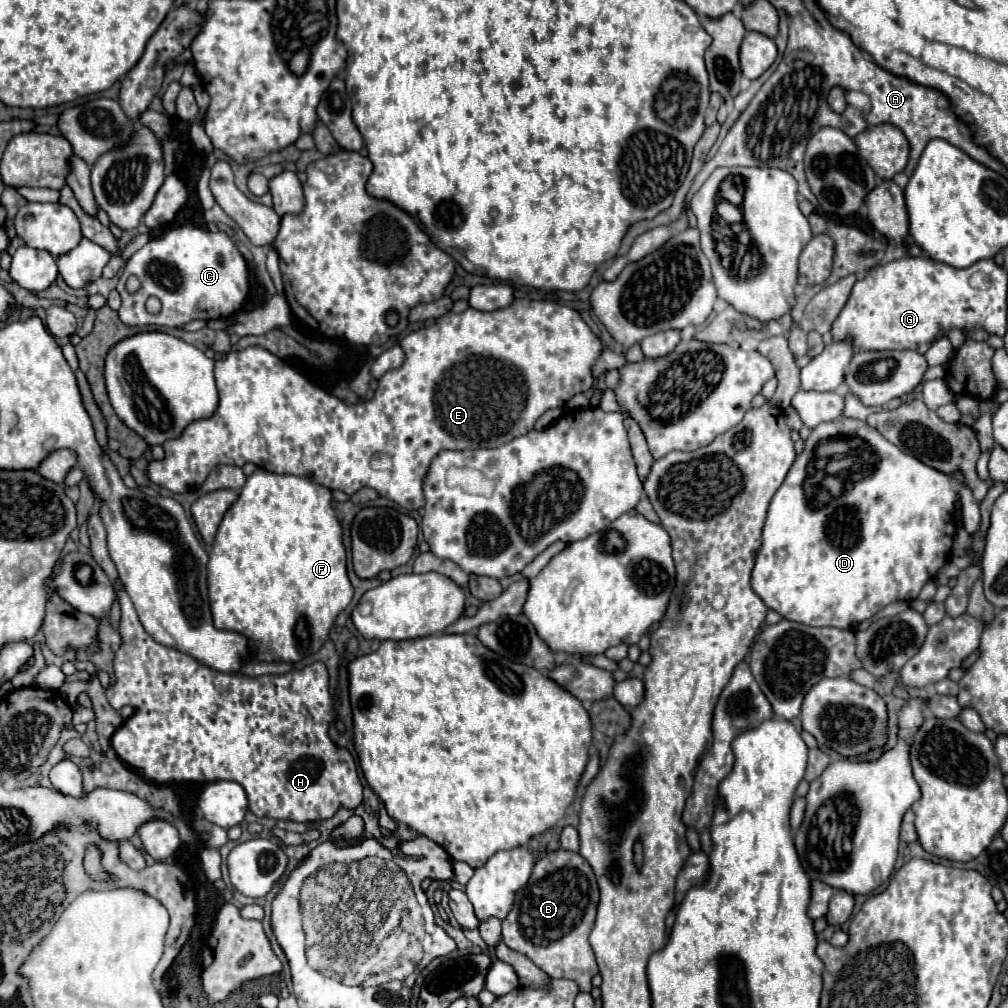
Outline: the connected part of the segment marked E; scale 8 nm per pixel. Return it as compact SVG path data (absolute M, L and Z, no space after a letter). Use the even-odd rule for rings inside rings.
M518 298L514 300L510 306L494 310L494 312L478 312L474 308L468 308L460 314L456 312L448 312L444 316L440 316L436 320L436 324L428 326L428 328L420 328L416 332L410 332L400 346L406 352L406 360L400 368L386 372L380 378L380 386L374 392L372 400L366 400L364 404L352 404L346 406L342 400L338 400L336 396L324 392L322 388L310 384L300 372L296 372L292 366L288 366L284 360L276 358L274 354L270 354L268 350L260 348L260 346L250 346L238 352L230 352L224 360L216 362L216 388L218 388L218 408L214 410L212 416L208 418L200 418L190 422L184 432L178 438L166 440L164 442L164 452L166 456L162 460L152 460L148 464L148 480L168 488L170 492L182 492L182 486L194 486L194 484L202 484L206 480L206 476L210 474L210 470L216 464L236 464L242 466L244 462L252 462L258 468L264 466L264 470L274 472L274 474L294 474L294 476L308 476L314 482L330 488L330 490L344 490L346 494L354 494L356 490L370 486L374 488L380 496L390 498L392 502L400 504L406 510L418 510L424 506L424 478L428 474L430 468L430 460L442 452L442 450L476 450L476 448L498 448L502 444L512 442L518 436L524 436L526 432L532 430L534 422L550 408L560 408L564 406L574 394L578 392L586 392L594 386L594 374L592 374L592 366L598 362L598 358L602 356L602 342L594 336L594 332L590 330L590 326L586 326L586 322L582 320L580 312L576 312L574 308L568 308L564 304L556 304L556 302L544 302L544 300L526 300L526 298ZM380 454L386 454L388 460L384 462L376 462L374 458L378 458Z

